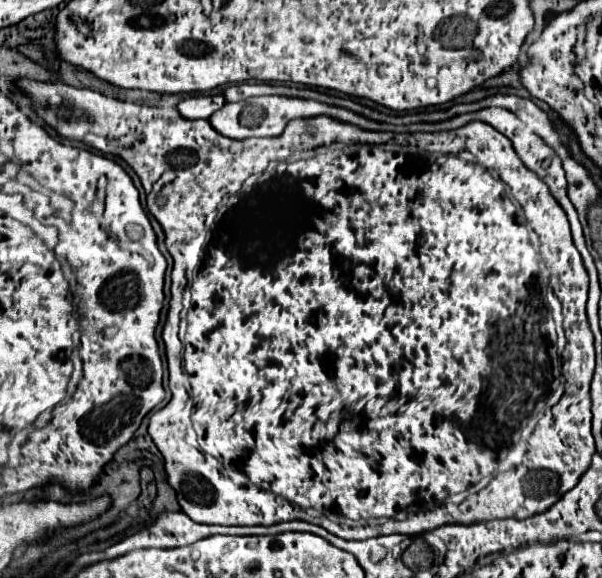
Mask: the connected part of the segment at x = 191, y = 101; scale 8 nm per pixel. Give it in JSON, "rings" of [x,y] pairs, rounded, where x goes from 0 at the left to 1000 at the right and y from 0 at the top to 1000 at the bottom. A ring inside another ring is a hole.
{"rings":[[[365,163],[355,166],[316,166],[296,180],[296,194],[309,208],[346,208],[365,187]]]}

